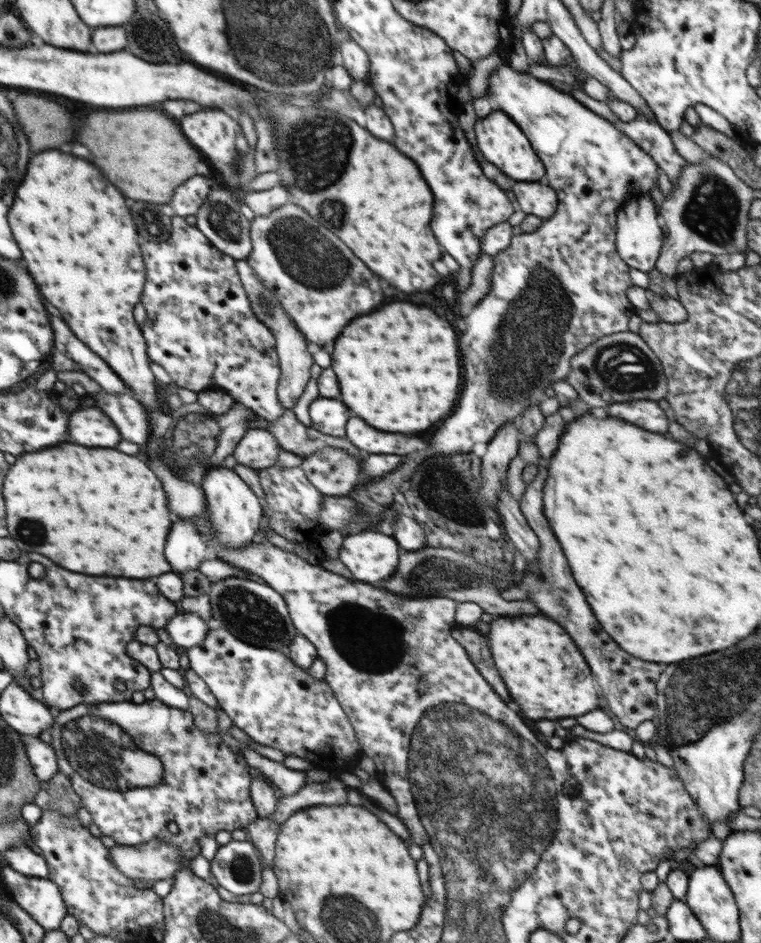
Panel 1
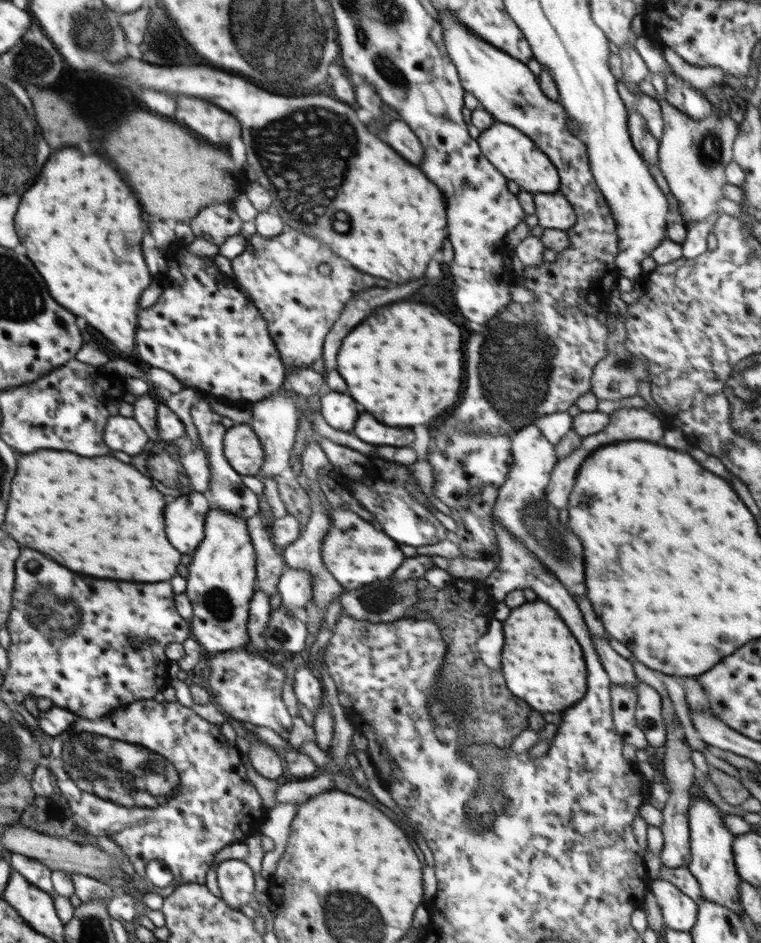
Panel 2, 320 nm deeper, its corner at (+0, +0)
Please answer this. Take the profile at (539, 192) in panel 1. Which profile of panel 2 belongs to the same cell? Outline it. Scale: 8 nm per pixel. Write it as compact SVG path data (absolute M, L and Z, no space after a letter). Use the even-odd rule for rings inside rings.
M560 191L533 193L533 201L539 225L544 229L556 228L566 231L577 221L573 206Z

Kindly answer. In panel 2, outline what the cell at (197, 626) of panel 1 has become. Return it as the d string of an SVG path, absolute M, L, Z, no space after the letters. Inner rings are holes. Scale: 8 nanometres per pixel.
M210 509L205 516L204 538L189 563L185 595L190 600L193 617L191 637L208 652L226 652L248 645L250 601L256 589L256 553L247 521L223 509Z

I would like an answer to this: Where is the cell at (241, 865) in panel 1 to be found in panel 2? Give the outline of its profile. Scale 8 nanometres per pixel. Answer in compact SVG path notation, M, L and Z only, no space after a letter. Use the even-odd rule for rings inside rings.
M224 860L218 865L218 888L223 901L230 907L239 910L243 904L252 900L256 890L254 872L243 860Z

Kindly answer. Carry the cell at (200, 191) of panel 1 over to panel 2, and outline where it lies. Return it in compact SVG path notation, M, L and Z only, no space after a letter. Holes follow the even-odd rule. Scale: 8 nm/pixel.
M214 204L202 208L188 223L198 238L220 246L226 242L227 236L236 236L240 232L243 220L231 204Z

